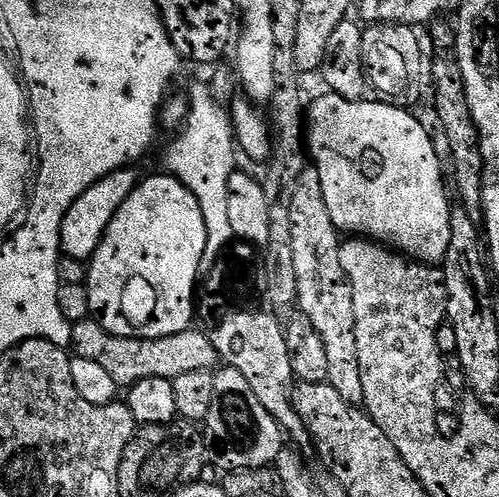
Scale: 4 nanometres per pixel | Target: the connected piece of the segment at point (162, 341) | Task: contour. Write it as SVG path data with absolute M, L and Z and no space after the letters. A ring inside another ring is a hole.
M90 318L73 325L71 348L79 358L87 358L90 362L99 362L99 366L103 366L103 370L107 370L107 374L111 374L111 378L115 378L117 385L122 389L128 390L133 385L143 382L143 378L167 378L173 381L175 378L179 378L179 374L188 374L194 372L194 370L216 369L219 364L219 357L212 339L208 335L204 336L201 332L193 331L186 330L179 334L171 334L163 338L151 338L150 340L132 340L131 338L123 338L103 330L101 324Z

